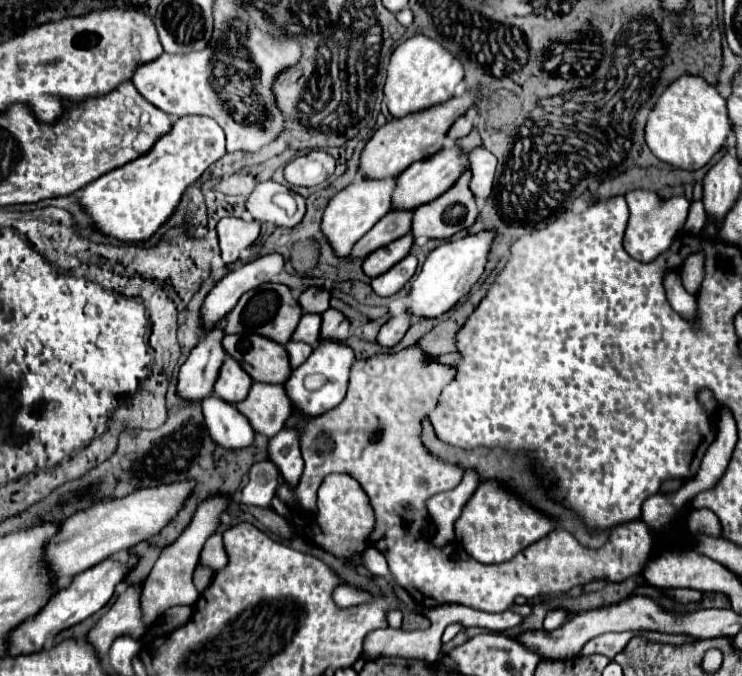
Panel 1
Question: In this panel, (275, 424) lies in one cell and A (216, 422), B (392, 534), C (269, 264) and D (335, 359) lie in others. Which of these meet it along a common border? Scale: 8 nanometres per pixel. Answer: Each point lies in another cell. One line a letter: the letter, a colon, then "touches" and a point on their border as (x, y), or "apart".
A: touches (245, 417)
B: touches (287, 418)
C: apart
D: touches (288, 396)

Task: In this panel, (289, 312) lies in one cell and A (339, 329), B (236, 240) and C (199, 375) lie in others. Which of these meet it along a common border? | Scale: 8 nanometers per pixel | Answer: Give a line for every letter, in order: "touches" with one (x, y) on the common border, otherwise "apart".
A: apart
B: apart
C: touches (223, 329)

